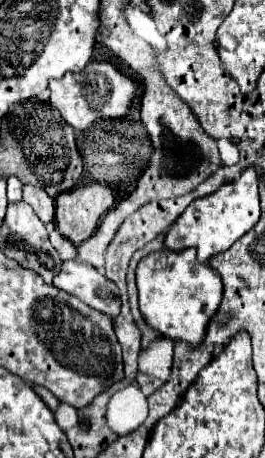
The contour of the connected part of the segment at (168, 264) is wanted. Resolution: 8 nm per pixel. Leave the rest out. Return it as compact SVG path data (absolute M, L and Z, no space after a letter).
M164 247L146 255L136 267L136 285L140 311L152 329L172 341L184 341L192 347L200 345L208 321L222 301L222 279L218 271L196 259L194 247L184 251L170 251Z

